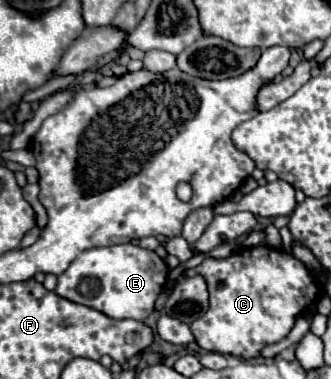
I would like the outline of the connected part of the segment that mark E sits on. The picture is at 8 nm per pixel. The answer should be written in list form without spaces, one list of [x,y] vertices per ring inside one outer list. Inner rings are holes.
[[[113,245],[101,249],[89,249],[77,257],[65,273],[59,275],[55,293],[87,307],[93,307],[113,319],[137,319],[145,321],[153,309],[159,293],[163,291],[169,267],[165,261],[149,249],[139,245]]]

